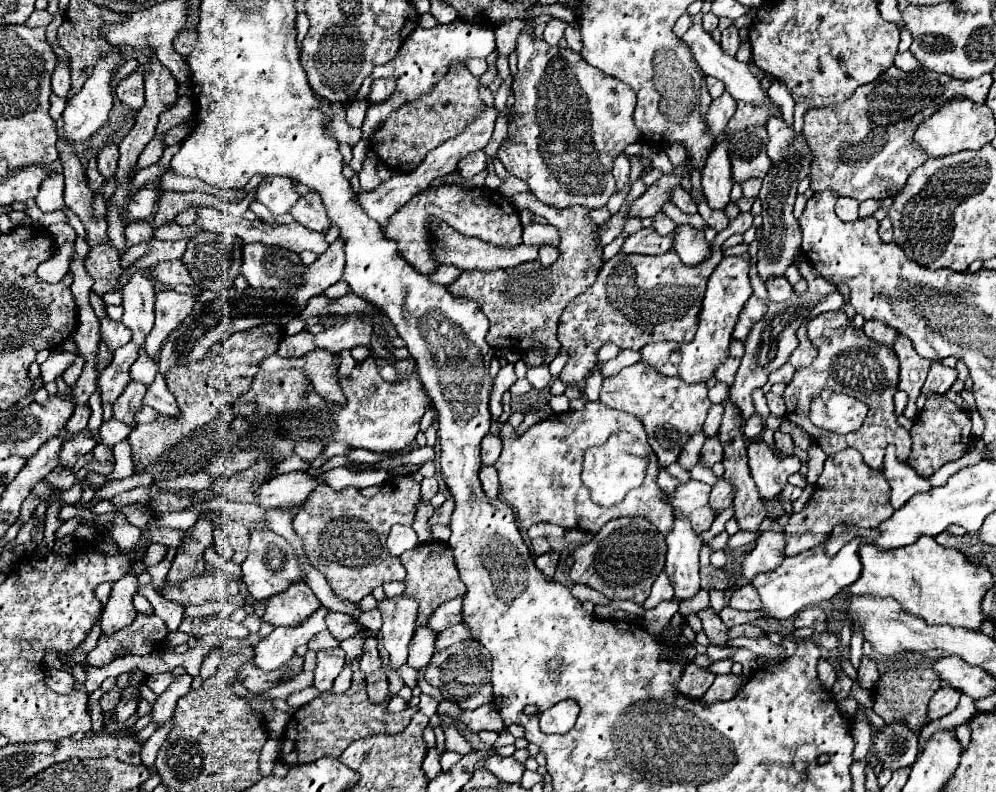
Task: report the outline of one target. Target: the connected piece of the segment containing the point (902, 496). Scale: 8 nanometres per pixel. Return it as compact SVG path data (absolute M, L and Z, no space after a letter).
M894 445L886 449L886 459L884 459L884 477L892 487L892 497L890 503L894 509L900 509L912 495L920 491L928 491L932 485L928 479L918 477L914 469L910 469L908 463L896 461L894 455Z

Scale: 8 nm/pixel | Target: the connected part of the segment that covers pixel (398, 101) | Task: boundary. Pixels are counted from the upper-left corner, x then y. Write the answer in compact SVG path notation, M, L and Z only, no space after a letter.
M456 19L448 25L436 25L432 29L414 29L414 33L406 39L404 47L398 51L398 55L388 62L388 69L390 69L390 77L398 79L396 91L394 95L384 101L384 103L376 103L368 107L364 125L362 125L362 139L368 141L370 135L384 123L384 119L398 109L400 105L414 101L416 97L420 97L422 93L428 93L434 83L438 83L438 79L442 79L448 71L448 67L454 61L466 61L468 57L488 57L492 51L496 49L494 45L494 31L490 27L482 27L482 25L474 25L474 23L466 23L462 19Z

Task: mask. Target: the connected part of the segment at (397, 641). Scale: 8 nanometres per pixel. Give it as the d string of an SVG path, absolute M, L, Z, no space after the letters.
M384 597L376 603L376 609L382 613L382 639L384 647L390 653L390 667L398 669L406 663L408 643L416 631L418 603L412 597Z

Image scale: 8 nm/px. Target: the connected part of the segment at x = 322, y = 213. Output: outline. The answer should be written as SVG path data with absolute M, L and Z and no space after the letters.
M308 191L306 195L302 195L296 201L294 209L290 209L290 213L306 229L324 231L326 227L330 227L330 221L328 221L328 215L326 215L326 207L322 205L318 193L314 193L314 191Z

